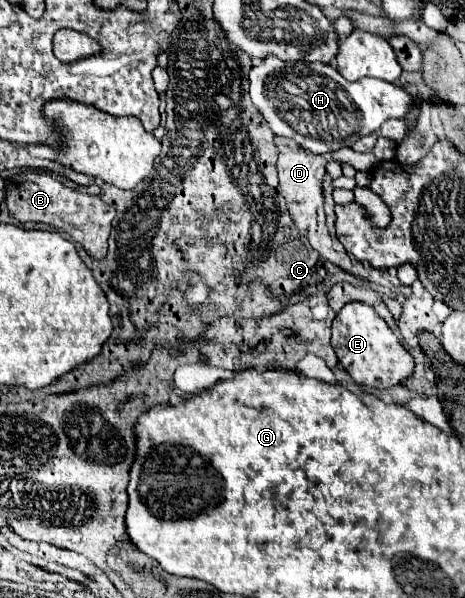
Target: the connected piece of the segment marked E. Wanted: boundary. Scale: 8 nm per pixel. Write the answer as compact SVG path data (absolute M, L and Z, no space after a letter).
M349 302L335 316L331 344L339 356L343 370L347 370L349 376L363 386L371 388L397 386L405 378L409 378L415 368L411 354L401 346L399 338L393 334L387 322L383 322L383 318L379 318L379 314L375 314L375 310L371 310L371 306L363 302Z

